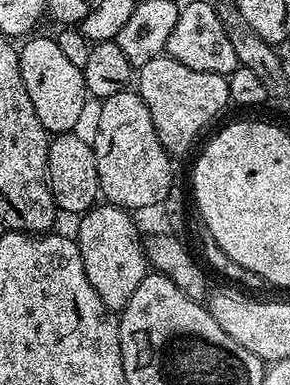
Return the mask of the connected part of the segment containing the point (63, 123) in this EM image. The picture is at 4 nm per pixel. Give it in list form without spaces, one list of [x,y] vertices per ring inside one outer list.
[[[35,35],[21,45],[18,54],[20,74],[24,78],[24,90],[32,98],[36,118],[45,126],[47,133],[61,134],[75,131],[82,120],[82,111],[86,108],[88,93],[82,77],[81,68],[72,66],[67,56],[60,51],[57,39]]]

